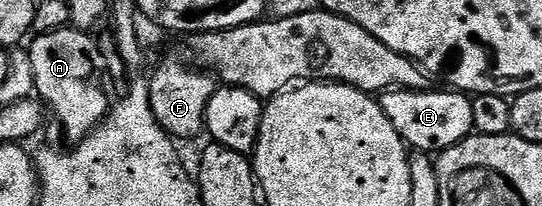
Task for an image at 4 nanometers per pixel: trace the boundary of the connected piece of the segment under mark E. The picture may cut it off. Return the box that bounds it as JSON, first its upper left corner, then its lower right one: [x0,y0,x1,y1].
[377,89,474,153]

